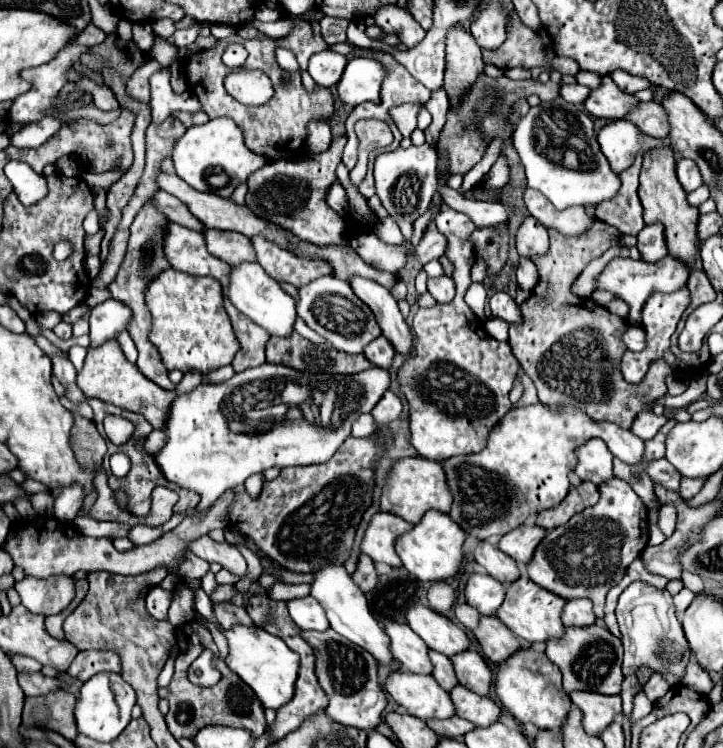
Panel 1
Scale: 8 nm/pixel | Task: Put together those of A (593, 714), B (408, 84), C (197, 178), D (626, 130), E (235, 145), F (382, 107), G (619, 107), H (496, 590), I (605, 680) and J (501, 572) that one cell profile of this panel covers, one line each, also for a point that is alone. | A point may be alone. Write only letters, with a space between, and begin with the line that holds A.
A
B F
C E
D
G
H
I
J

